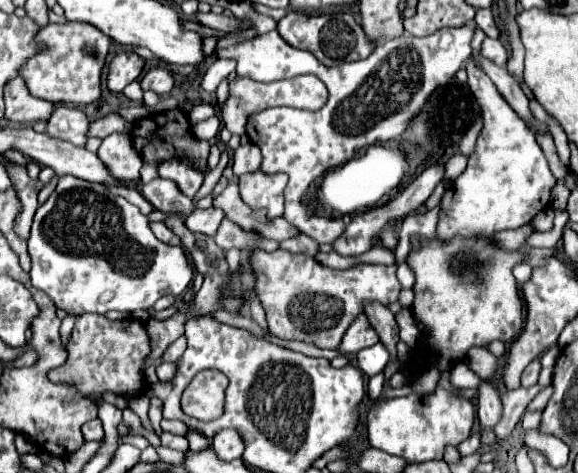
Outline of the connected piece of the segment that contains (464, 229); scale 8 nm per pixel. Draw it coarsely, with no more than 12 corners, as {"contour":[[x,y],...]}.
{"contour":[[466,63],[484,129],[442,197],[440,241],[492,237],[550,207],[534,133]]}

